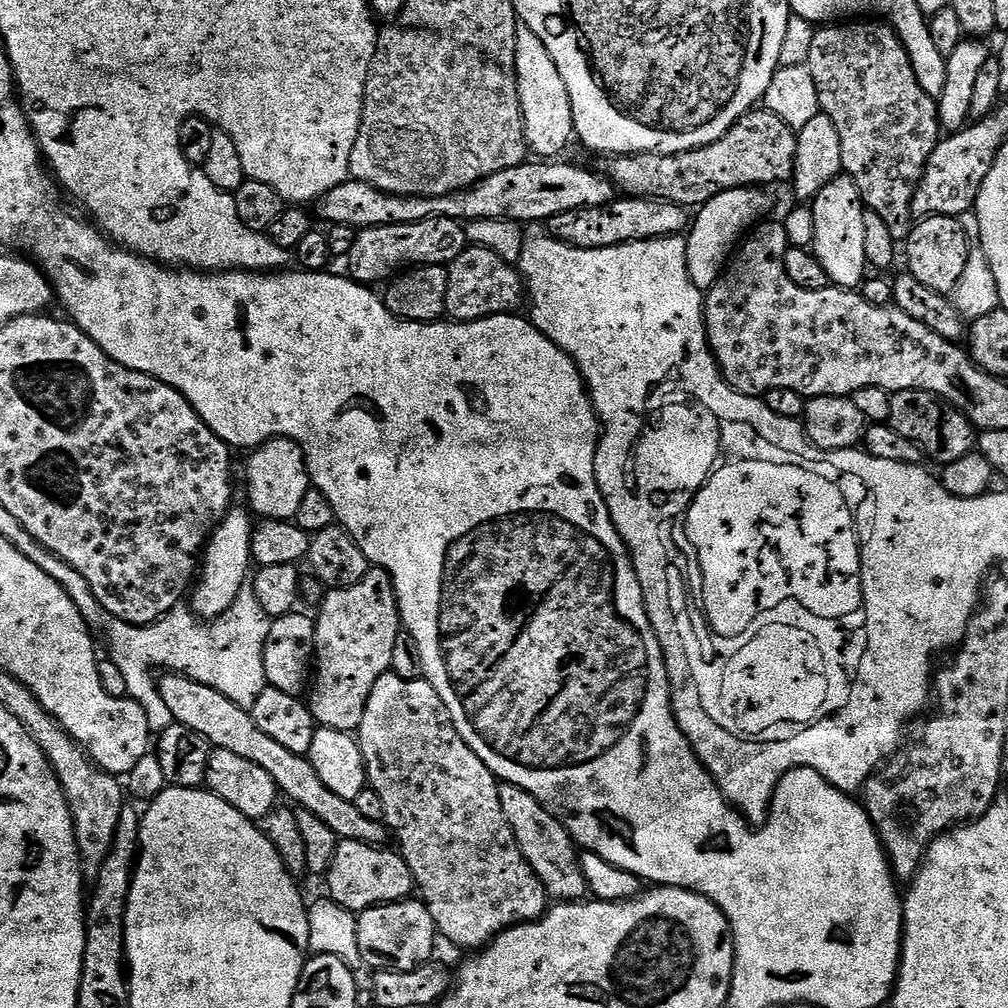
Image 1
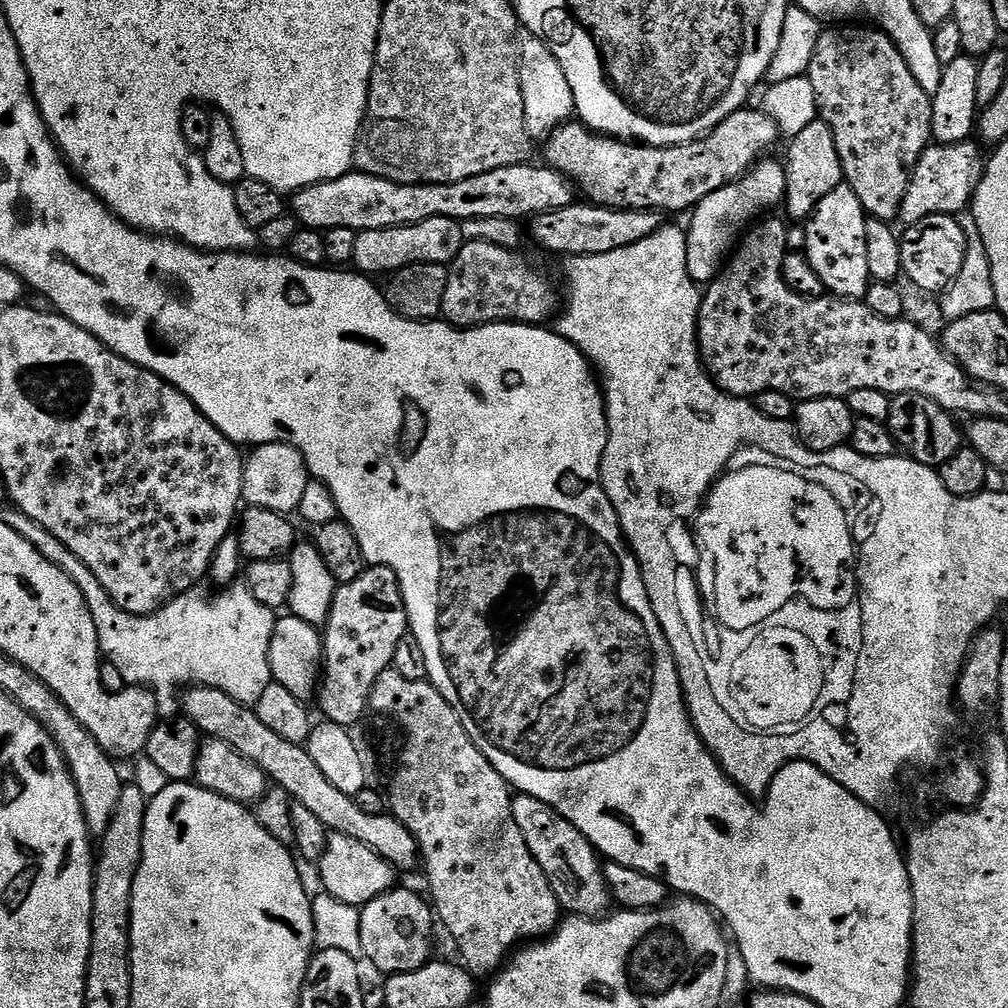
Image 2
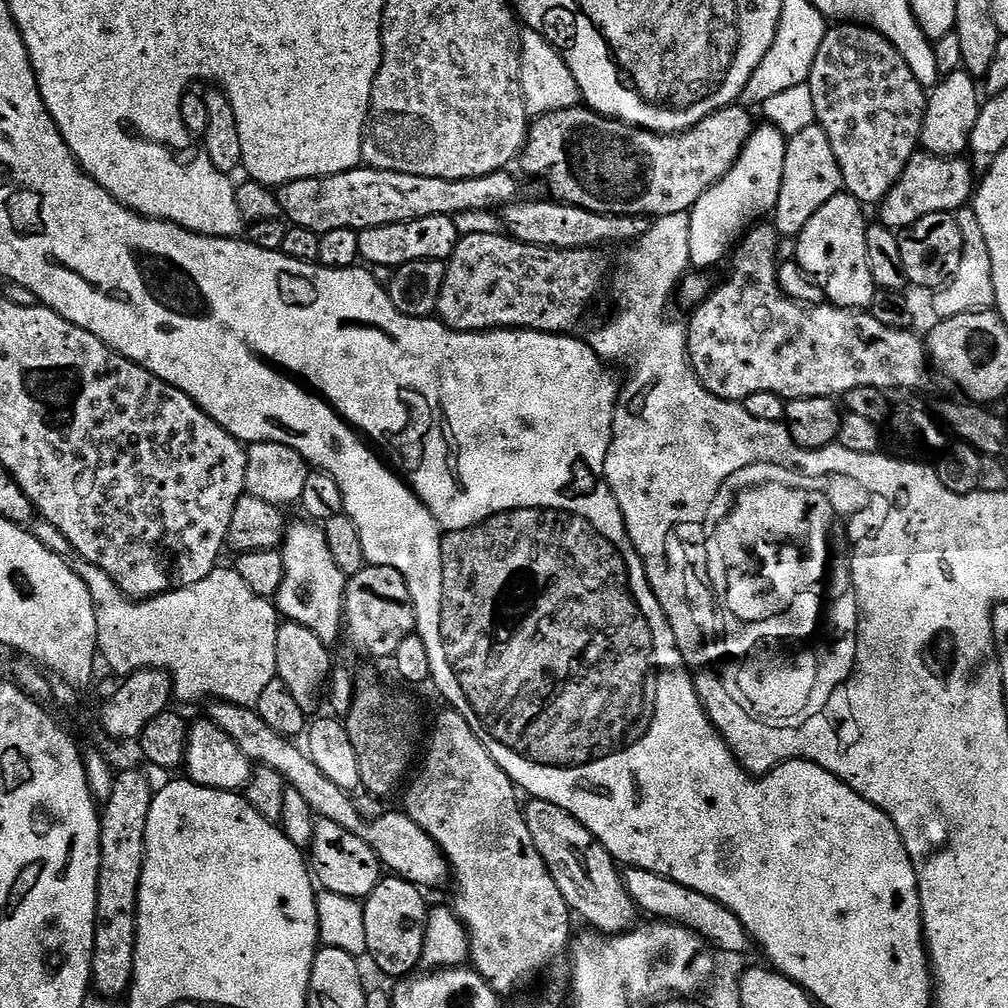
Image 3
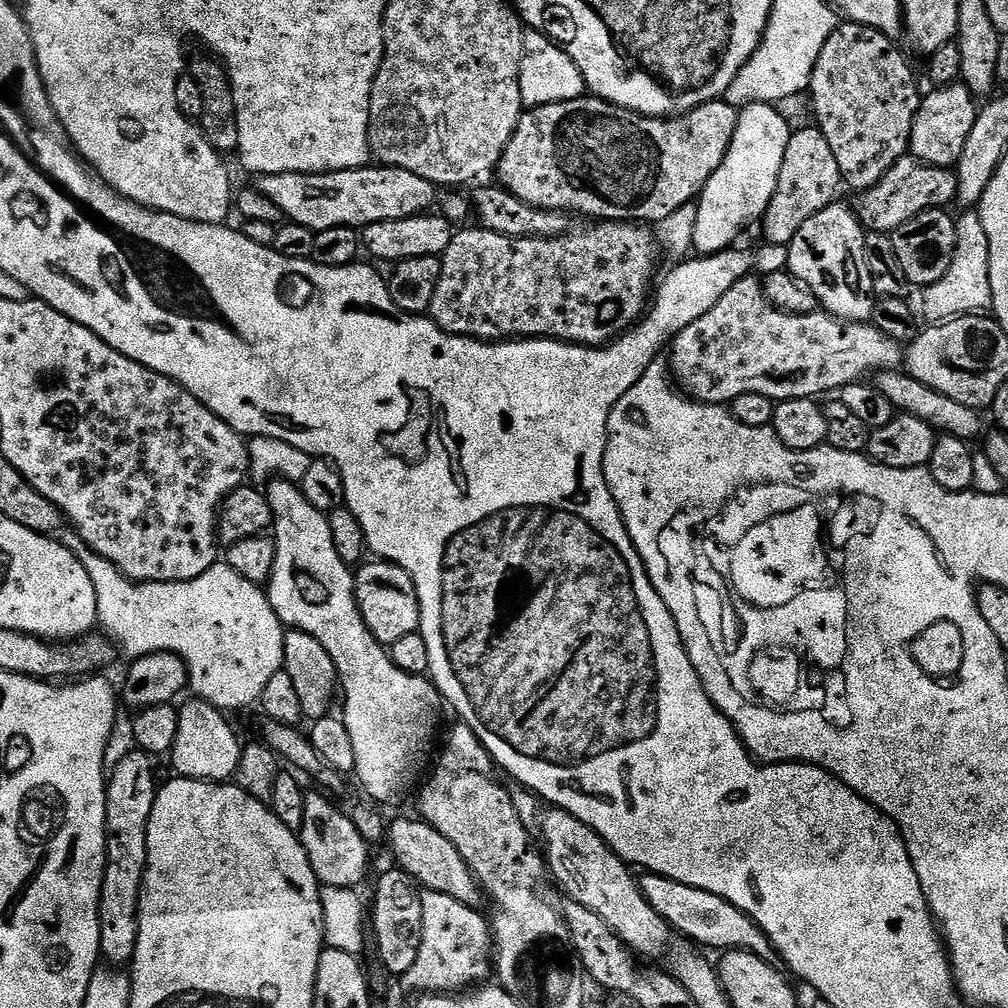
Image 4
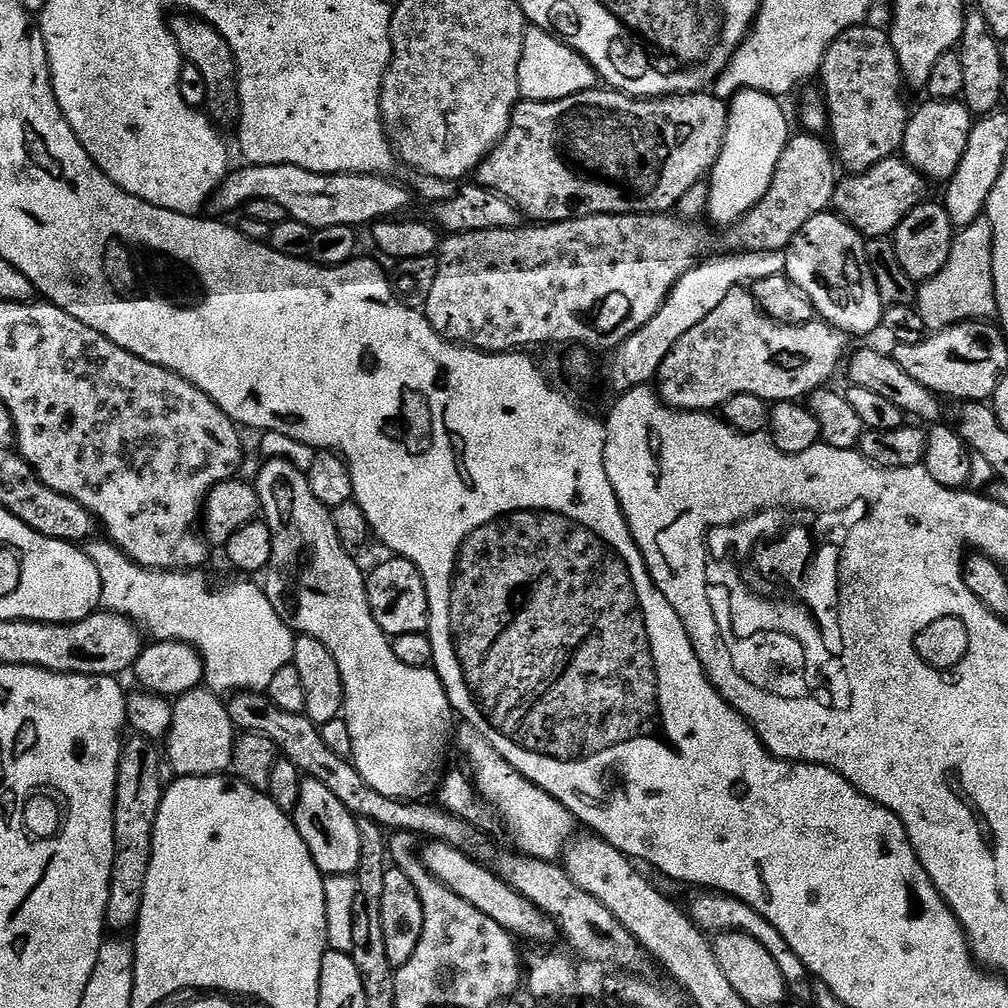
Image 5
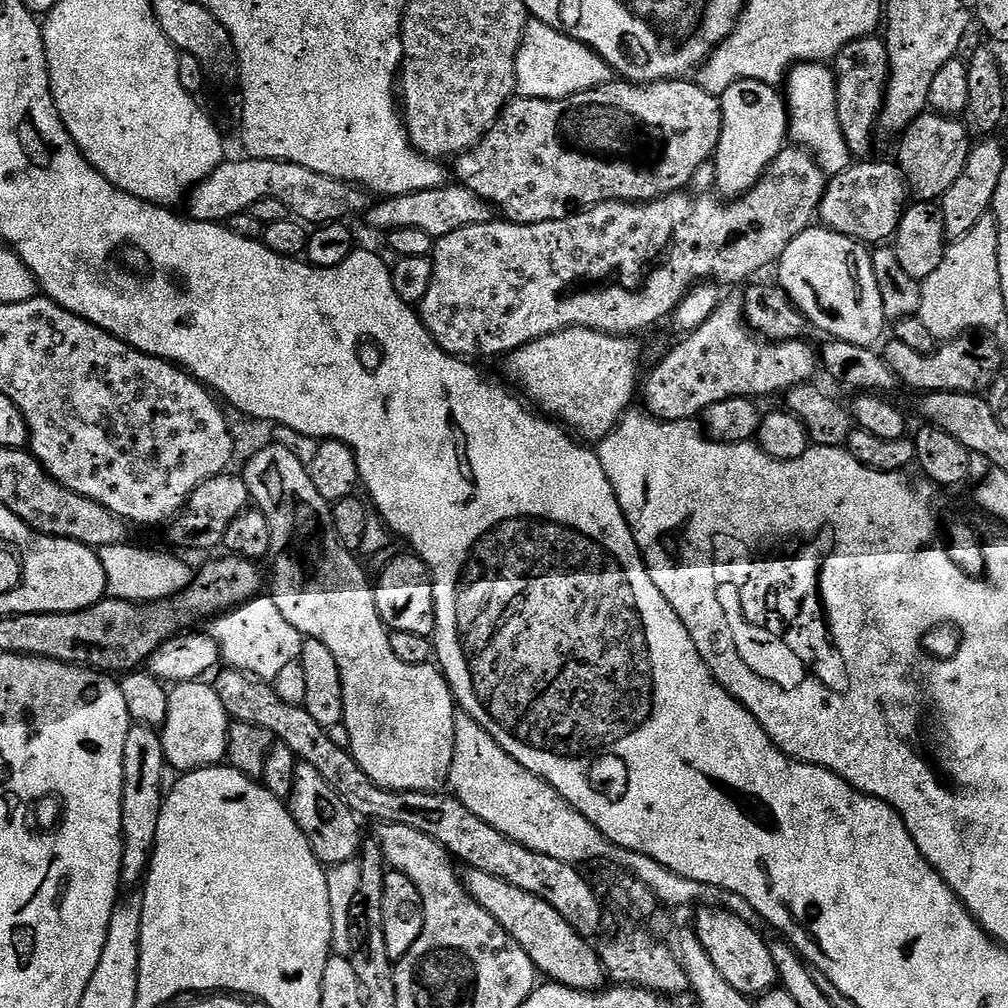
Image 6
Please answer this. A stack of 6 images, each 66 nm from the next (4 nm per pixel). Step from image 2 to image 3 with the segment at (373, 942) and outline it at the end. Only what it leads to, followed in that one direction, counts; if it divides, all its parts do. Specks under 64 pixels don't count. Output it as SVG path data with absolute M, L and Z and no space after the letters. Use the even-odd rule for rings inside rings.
M388 874L363 901L367 959L372 959L377 970L391 978L411 977L421 967L430 911L430 904L424 901L424 896L425 893L415 884L406 882L400 876Z

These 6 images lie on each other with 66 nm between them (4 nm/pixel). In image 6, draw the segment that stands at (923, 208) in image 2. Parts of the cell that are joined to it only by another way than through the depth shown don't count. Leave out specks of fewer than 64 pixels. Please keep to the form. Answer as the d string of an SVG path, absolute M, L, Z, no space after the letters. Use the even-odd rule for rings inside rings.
M876 159L853 162L846 170L842 170L842 174L831 177L822 194L818 213L819 223L823 227L833 228L838 234L858 240L865 246L880 246L895 237L910 200L908 183L899 167L891 159Z

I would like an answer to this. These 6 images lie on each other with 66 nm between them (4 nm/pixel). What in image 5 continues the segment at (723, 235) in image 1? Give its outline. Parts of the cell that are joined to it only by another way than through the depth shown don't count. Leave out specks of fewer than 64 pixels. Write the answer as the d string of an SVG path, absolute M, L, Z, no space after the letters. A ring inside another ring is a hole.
M752 87L733 91L732 100L727 101L726 138L722 154L718 154L718 162L712 167L708 180L710 202L706 216L723 226L737 224L747 212L758 206L758 202L762 202L766 190L770 190L778 158L782 158L782 150L790 139L790 122L784 113L784 104L771 91L763 92Z

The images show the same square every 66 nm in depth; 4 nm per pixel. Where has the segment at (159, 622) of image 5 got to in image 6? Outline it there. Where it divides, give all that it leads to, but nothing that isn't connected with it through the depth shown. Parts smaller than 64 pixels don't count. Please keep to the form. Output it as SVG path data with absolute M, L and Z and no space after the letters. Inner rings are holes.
M132 542L115 544L99 549L102 568L106 570L107 595L114 600L129 600L135 604L154 604L157 600L171 600L190 586L194 575L184 560L168 552L151 552L148 548L135 548ZM261 594L211 621L211 635L216 637L223 663L264 682L275 682L286 665L301 659L305 637L282 616L271 595Z

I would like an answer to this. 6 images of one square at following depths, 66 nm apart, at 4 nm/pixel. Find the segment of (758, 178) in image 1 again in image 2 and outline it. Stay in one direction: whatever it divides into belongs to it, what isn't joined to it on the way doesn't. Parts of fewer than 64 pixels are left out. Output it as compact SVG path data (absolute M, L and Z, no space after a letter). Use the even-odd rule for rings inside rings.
M745 106L730 114L714 131L708 132L698 140L685 144L675 144L669 148L651 148L648 144L629 142L614 136L604 136L593 132L583 122L560 124L553 132L549 132L544 144L543 163L547 167L560 172L572 181L579 195L585 201L601 204L607 208L655 208L661 213L684 212L700 204L714 190L722 190L728 184L748 175L755 164L769 155L776 140L781 139L778 126L759 107Z

